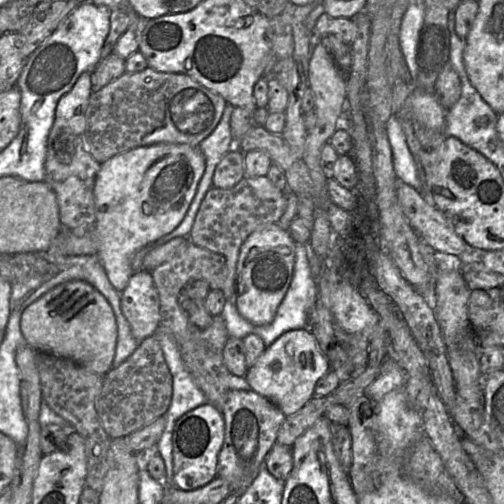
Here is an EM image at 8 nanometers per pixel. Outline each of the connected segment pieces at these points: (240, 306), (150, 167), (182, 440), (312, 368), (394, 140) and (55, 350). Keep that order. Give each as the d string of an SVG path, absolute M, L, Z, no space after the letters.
M277 224L253 232L242 244L237 261L235 306L239 314L256 326L270 324L292 280L295 242L289 231Z
M187 144L140 146L101 163L94 185L96 256L116 291L120 293L128 285L136 252L181 223L204 171L203 154Z
M205 403L181 416L172 434L172 485L191 491L210 483L217 477L218 455L224 442L224 419L219 409Z
M291 330L266 347L244 378L251 390L274 403L289 417L302 409L313 397L316 383L330 371L328 360L321 353L316 339L308 330Z
M392 115L388 120L387 132L398 181L411 186L422 194L422 183L415 161L408 147L402 124L395 115Z
M65 282L45 293L24 310L20 327L27 345L36 352L70 359L103 376L112 368L117 342L115 315L106 298L87 282Z

